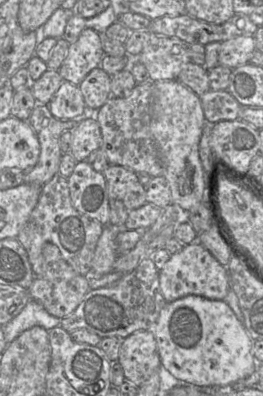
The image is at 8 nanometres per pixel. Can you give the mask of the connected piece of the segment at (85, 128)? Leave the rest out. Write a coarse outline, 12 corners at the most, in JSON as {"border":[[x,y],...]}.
{"border":[[84,119],[71,132],[70,154],[85,161],[102,145],[96,119]]}

